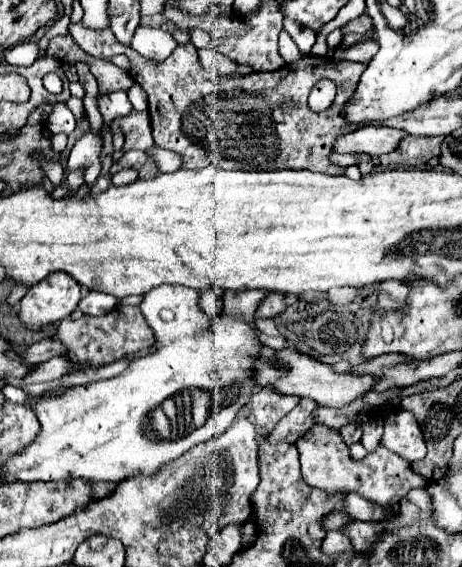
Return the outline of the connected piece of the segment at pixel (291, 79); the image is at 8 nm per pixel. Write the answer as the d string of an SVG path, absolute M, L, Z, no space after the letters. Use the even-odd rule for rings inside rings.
M69 23L69 35L91 57L105 59L115 53L129 57L129 75L147 93L155 145L179 153L185 161L185 169L215 165L241 171L311 169L327 175L341 175L345 171L331 165L329 155L333 153L331 147L337 137L359 127L347 123L343 107L353 97L357 81L367 67L365 63L337 59L335 67L333 59L305 55L301 61L287 63L275 71L259 71L241 79L227 79L203 69L193 43L177 45L163 63L153 63L137 55L131 47L119 43L113 33L99 33L83 27L83 23ZM319 79L331 79L337 85L337 97L327 111L313 113L307 105L307 97ZM283 101L291 101L291 107L283 109Z

